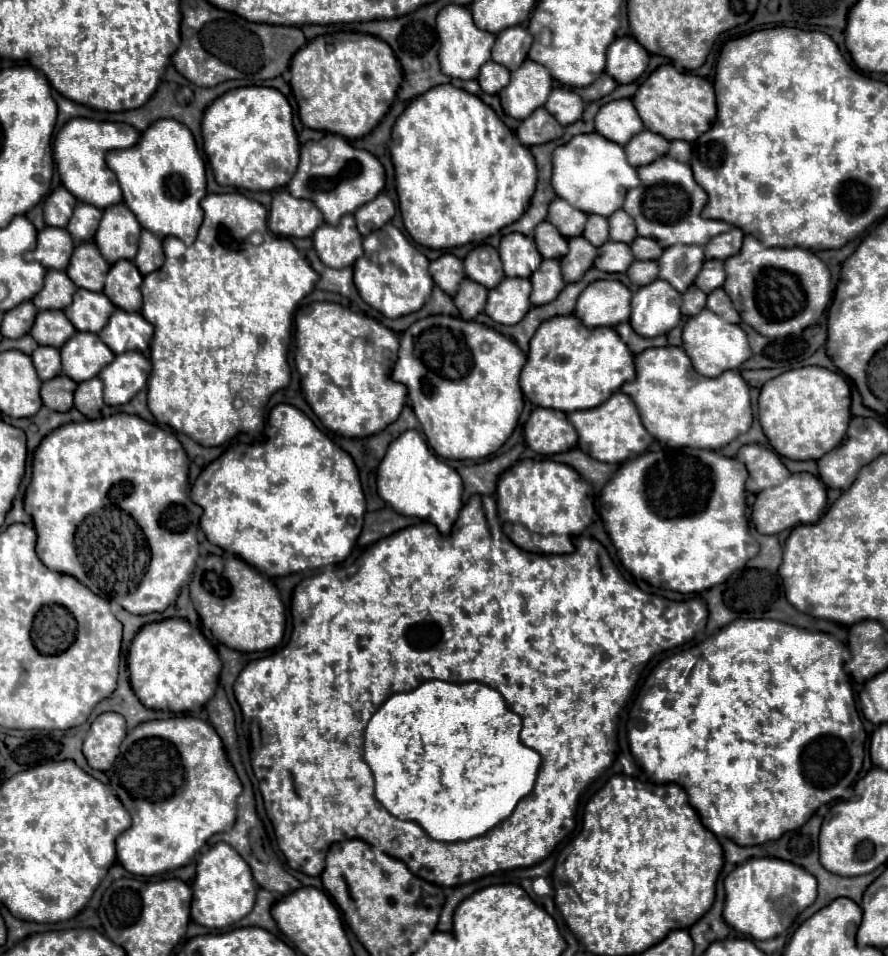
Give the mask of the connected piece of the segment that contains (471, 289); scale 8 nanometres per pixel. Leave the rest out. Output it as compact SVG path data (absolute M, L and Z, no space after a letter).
M465 278L465 282L461 282L461 286L459 286L459 292L455 294L453 302L459 308L459 314L463 320L473 320L477 314L483 312L485 298L487 298L487 288Z

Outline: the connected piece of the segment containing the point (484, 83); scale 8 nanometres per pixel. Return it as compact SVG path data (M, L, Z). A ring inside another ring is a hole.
M487 62L481 68L481 74L479 74L477 82L481 84L483 92L497 94L499 90L503 90L509 84L509 70L505 70L505 66L501 66L501 64Z

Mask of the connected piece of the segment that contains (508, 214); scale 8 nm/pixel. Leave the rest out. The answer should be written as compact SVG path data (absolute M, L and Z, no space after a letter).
M441 84L431 88L429 92L417 96L415 100L409 102L409 106L403 110L403 114L397 118L393 130L391 130L391 160L395 166L395 180L397 180L397 196L399 196L399 208L401 208L401 216L403 216L403 224L409 232L409 236L427 248L433 250L449 250L449 248L457 248L457 246L465 246L471 242L483 242L489 236L495 236L501 228L513 224L517 218L521 218L521 214L527 210L529 200L535 192L535 182L537 182L537 168L535 168L535 160L529 152L527 146L521 146L521 142L517 142L517 136L499 120L499 116L493 112L491 106L487 106L481 98L455 88L453 84Z

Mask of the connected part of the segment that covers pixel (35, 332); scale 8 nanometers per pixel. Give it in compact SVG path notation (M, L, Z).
M45 310L37 314L29 334L37 340L37 344L61 348L75 334L75 326L65 318L61 310Z

